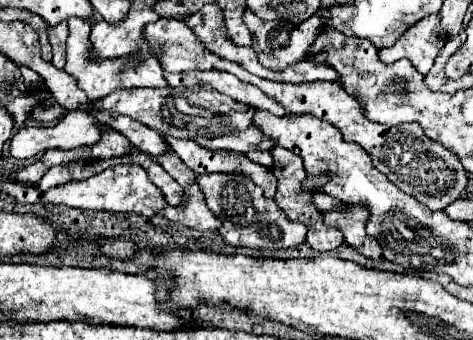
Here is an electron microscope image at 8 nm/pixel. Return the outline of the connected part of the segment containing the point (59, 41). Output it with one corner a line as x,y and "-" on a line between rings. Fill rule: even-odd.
61,22
57,28
49,28
49,42
53,46
51,64
57,68
65,66
65,40
67,40
67,22

